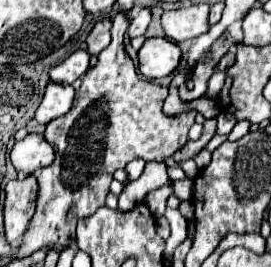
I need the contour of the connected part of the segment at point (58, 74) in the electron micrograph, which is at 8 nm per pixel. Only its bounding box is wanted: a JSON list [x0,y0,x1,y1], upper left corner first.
[49,50,89,84]

